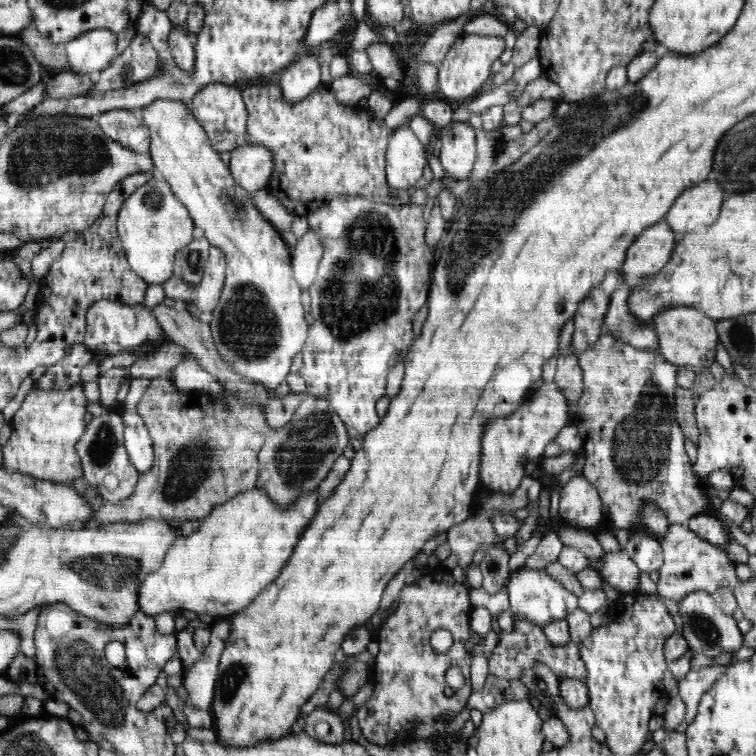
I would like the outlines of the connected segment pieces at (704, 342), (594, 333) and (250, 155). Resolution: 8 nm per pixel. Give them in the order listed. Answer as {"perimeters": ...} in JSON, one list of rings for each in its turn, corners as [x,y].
{"perimeters":[[[[691,306],[665,307],[653,315],[652,328],[660,343],[660,353],[677,367],[693,366],[696,370],[714,364],[719,336],[715,322],[704,312]]],[[[600,285],[594,286],[588,298],[584,299],[573,316],[575,330],[572,334],[572,351],[579,356],[582,351],[591,349],[596,339],[605,333],[604,320],[611,295]]],[[[246,144],[231,151],[229,168],[239,188],[248,193],[265,189],[274,170],[272,151],[267,146]]]]}

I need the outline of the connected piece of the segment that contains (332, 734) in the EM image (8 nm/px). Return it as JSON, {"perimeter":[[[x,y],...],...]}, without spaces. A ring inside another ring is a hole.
{"perimeter":[[[325,706],[314,708],[305,717],[304,733],[321,743],[340,744],[344,742],[346,726],[340,713],[328,711]]]}

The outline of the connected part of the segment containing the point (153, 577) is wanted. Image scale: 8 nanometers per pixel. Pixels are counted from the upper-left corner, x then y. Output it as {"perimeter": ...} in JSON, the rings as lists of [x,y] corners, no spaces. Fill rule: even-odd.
{"perimeter":[[[253,487],[228,502],[218,505],[210,516],[201,520],[198,532],[191,536],[178,536],[168,550],[164,563],[158,570],[148,573],[140,586],[139,612],[152,618],[158,614],[175,614],[180,610],[190,610],[199,614],[209,614],[215,619],[230,616],[256,599],[264,588],[276,581],[284,566],[292,556],[300,537],[314,522],[320,506],[319,491],[302,494],[288,506],[279,506],[262,487]]]}

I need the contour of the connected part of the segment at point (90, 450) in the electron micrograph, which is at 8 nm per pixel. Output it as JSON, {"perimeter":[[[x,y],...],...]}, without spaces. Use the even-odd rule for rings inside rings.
{"perimeter":[[[109,411],[93,417],[82,438],[75,444],[83,467],[84,480],[96,488],[104,502],[119,503],[128,498],[137,485],[140,474],[130,461],[124,442],[121,414]]]}

